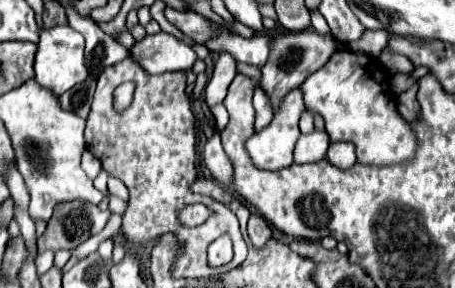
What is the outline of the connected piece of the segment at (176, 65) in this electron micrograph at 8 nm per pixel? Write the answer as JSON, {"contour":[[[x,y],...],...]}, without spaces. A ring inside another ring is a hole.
{"contour":[[[163,31],[137,41],[131,49],[131,55],[135,55],[135,59],[139,59],[139,63],[143,63],[143,67],[147,67],[151,73],[189,71],[197,61],[193,47]]]}

